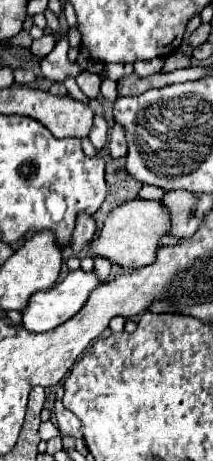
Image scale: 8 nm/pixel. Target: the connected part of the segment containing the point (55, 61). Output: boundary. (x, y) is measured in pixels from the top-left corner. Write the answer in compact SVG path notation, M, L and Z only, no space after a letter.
M67 33L59 39L55 49L40 64L44 78L49 81L63 81L68 77L76 78L83 69L68 59L69 39Z

